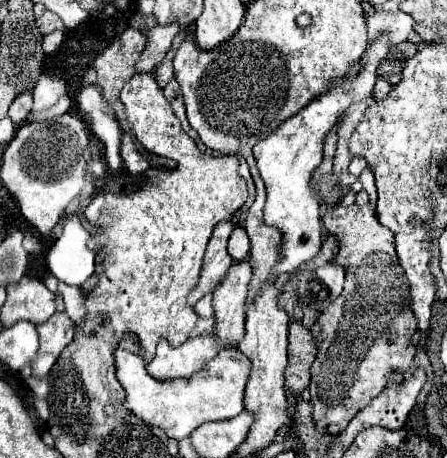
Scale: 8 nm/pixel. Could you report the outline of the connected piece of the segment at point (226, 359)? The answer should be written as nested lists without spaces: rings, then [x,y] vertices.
[[[237,347],[222,349],[222,353],[212,359],[202,371],[194,373],[192,379],[174,379],[174,381],[156,381],[148,375],[146,365],[140,355],[114,349],[116,377],[126,391],[124,409],[148,425],[160,427],[168,437],[182,439],[188,437],[198,425],[208,421],[226,421],[244,411],[244,385],[250,373],[250,361],[238,351]]]

